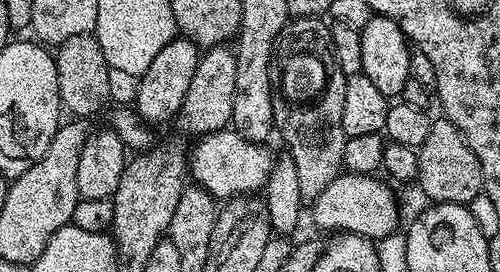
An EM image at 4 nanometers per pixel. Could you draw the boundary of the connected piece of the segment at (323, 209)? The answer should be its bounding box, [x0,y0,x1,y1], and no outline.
[310,174,399,240]

